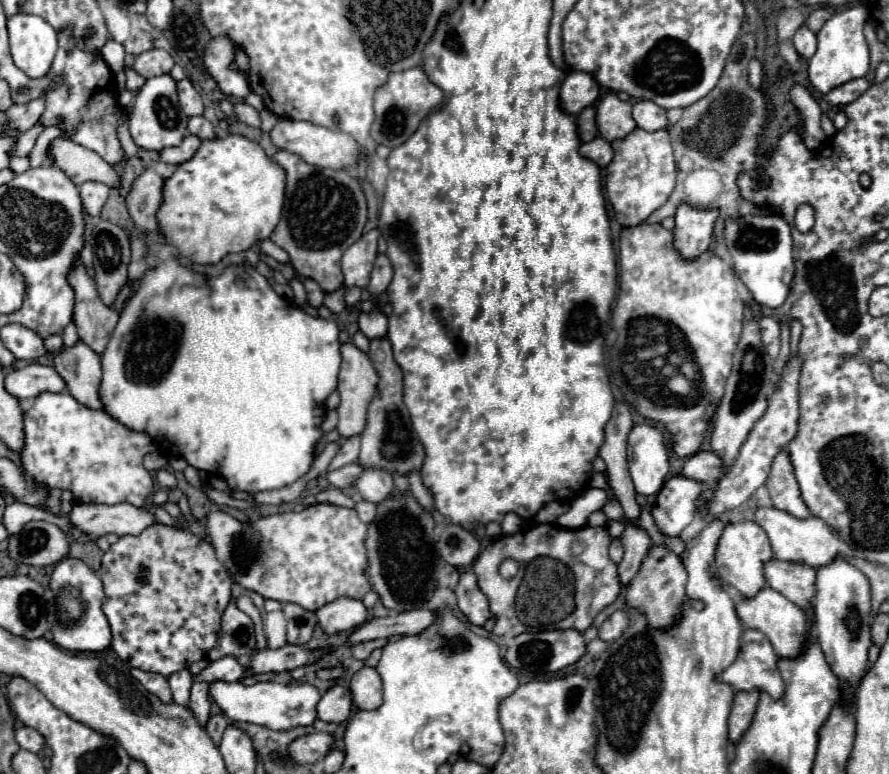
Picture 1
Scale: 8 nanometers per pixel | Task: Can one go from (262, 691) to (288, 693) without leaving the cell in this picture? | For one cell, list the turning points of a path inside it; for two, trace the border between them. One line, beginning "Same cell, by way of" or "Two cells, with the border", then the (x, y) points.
Same cell, by way of (275, 691)

